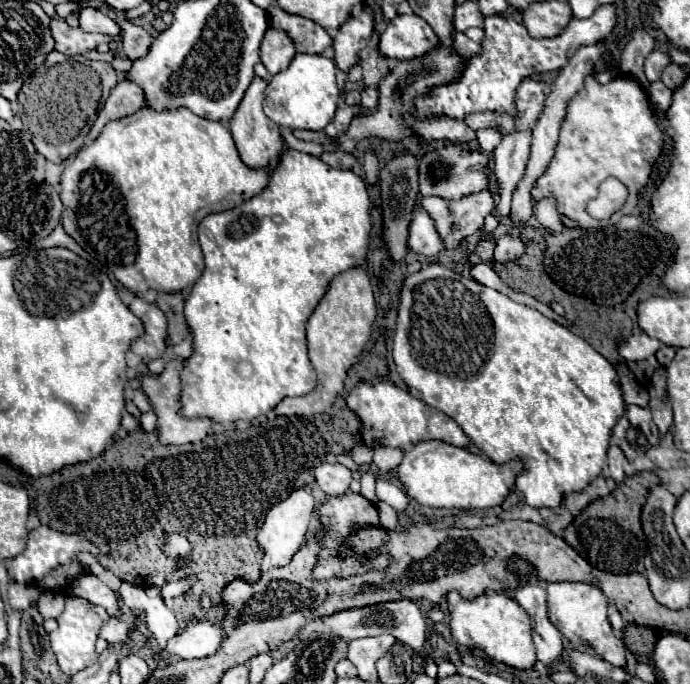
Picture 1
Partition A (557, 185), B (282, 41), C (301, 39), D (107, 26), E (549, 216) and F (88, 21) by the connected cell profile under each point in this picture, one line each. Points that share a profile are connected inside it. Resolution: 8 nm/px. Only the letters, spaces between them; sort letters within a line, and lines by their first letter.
A
B
C
D F
E

